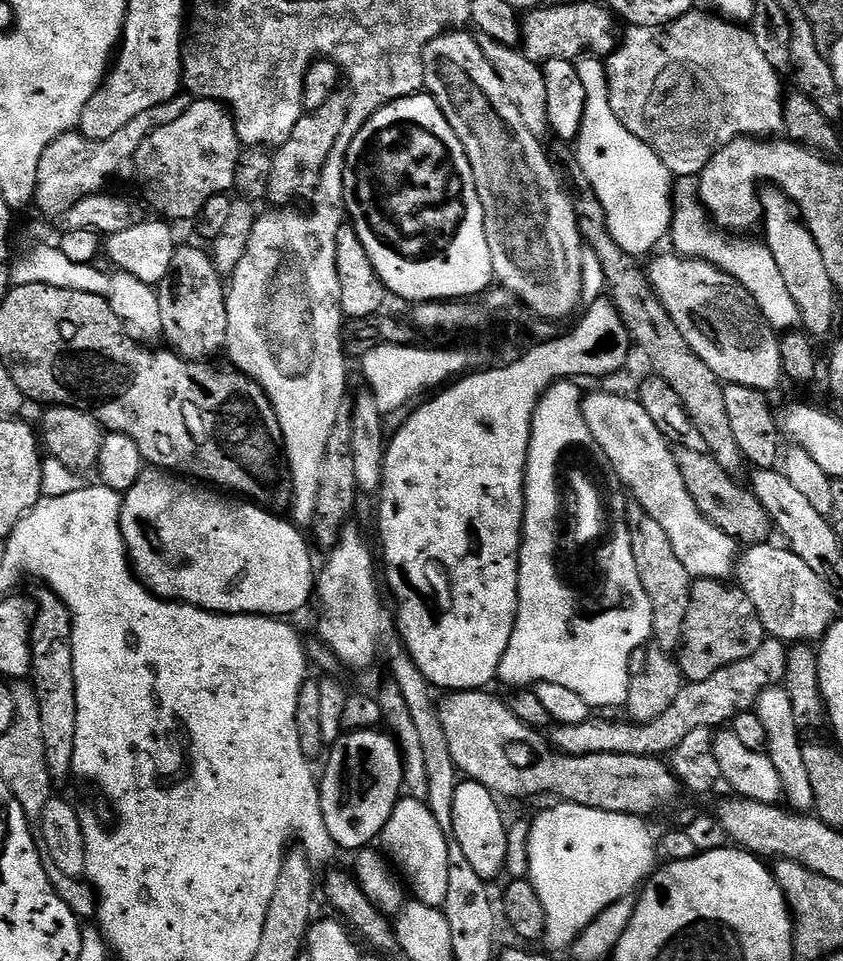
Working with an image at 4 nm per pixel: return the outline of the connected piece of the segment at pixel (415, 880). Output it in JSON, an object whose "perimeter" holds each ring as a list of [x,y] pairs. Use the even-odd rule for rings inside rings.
{"perimeter":[[[401,798],[386,822],[382,833],[383,840],[385,848],[383,851],[386,853],[387,859],[398,869],[399,875],[406,881],[411,895],[413,892],[416,895],[413,897],[428,908],[443,906],[446,902],[446,890],[450,883],[447,840],[443,837],[442,830],[427,803],[422,800]]]}

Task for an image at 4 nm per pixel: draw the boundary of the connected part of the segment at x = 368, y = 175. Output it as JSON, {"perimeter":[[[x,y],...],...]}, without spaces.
{"perimeter":[[[417,94],[417,95],[414,95],[414,96],[407,96],[407,97],[406,97],[406,98],[398,98],[398,99],[397,99],[397,100],[395,100],[395,101],[394,101],[394,102],[390,102],[390,103],[389,103],[389,104],[387,104],[387,105],[386,105],[386,106],[382,106],[382,110],[378,110],[378,111],[377,111],[377,112],[375,112],[375,114],[373,114],[373,116],[372,116],[372,117],[371,117],[371,118],[369,118],[369,120],[366,120],[366,121],[364,121],[364,125],[362,125],[362,127],[361,127],[361,128],[360,128],[360,129],[359,129],[359,130],[358,130],[358,134],[357,134],[357,135],[356,135],[356,137],[355,137],[355,138],[354,138],[354,142],[353,142],[353,143],[352,143],[352,145],[351,145],[351,146],[350,146],[350,154],[349,154],[349,155],[348,155],[348,156],[347,156],[347,158],[345,158],[345,159],[344,159],[344,182],[343,182],[343,185],[342,185],[342,195],[343,195],[343,197],[344,197],[344,202],[345,202],[345,205],[346,205],[346,216],[347,216],[347,219],[348,219],[348,220],[349,220],[349,221],[350,221],[350,223],[351,223],[351,225],[352,225],[352,227],[353,227],[353,228],[355,228],[355,229],[356,229],[356,233],[357,233],[357,234],[358,234],[358,238],[362,238],[362,246],[366,246],[366,254],[370,254],[370,262],[374,262],[374,270],[378,270],[378,278],[382,278],[382,282],[383,282],[383,283],[384,283],[384,287],[385,287],[385,288],[387,288],[387,289],[388,289],[388,291],[389,291],[389,293],[391,293],[391,295],[392,295],[392,296],[393,296],[393,297],[395,297],[395,296],[401,296],[401,298],[402,298],[402,299],[404,299],[404,300],[412,300],[412,301],[411,301],[411,302],[460,302],[460,301],[463,301],[463,300],[464,300],[464,299],[465,299],[465,298],[472,298],[472,297],[468,297],[468,296],[476,296],[476,295],[478,295],[478,294],[479,294],[479,292],[481,292],[481,294],[484,294],[484,293],[487,293],[487,292],[488,292],[488,291],[489,291],[489,289],[491,289],[491,288],[492,288],[492,287],[493,287],[493,284],[494,284],[494,262],[493,262],[493,261],[492,261],[492,259],[491,259],[491,258],[490,258],[490,242],[486,242],[486,226],[485,226],[485,225],[484,225],[484,211],[483,211],[483,210],[482,210],[482,202],[481,202],[481,201],[480,201],[480,199],[479,199],[479,198],[478,198],[478,186],[477,186],[477,185],[476,185],[476,183],[475,183],[475,182],[474,182],[474,170],[473,170],[473,169],[472,169],[472,167],[471,167],[471,166],[470,166],[470,158],[469,158],[469,157],[468,157],[468,155],[467,155],[467,154],[466,154],[466,150],[465,150],[465,149],[464,149],[464,147],[463,147],[463,146],[462,146],[462,142],[461,142],[461,141],[460,141],[460,139],[459,139],[459,138],[458,138],[458,134],[457,134],[457,133],[456,133],[456,131],[455,131],[455,130],[454,130],[454,126],[450,126],[450,122],[446,122],[446,114],[442,114],[442,110],[441,110],[441,109],[440,109],[440,107],[439,107],[439,106],[438,106],[438,102],[437,102],[437,101],[436,101],[436,99],[435,99],[435,98],[433,98],[433,97],[432,97],[432,96],[429,96],[429,95],[427,95],[427,94]]]}

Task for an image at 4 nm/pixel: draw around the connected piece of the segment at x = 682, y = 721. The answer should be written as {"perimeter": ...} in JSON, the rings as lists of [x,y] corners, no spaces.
{"perimeter":[[[766,638],[750,658],[734,662],[734,666],[722,666],[718,674],[710,674],[706,682],[685,683],[684,688],[674,698],[670,710],[654,722],[637,724],[627,719],[596,720],[590,718],[581,724],[561,724],[550,732],[550,743],[557,752],[565,756],[585,756],[586,754],[634,754],[635,756],[667,757],[690,734],[690,730],[710,728],[723,729],[731,725],[733,719],[743,712],[753,711],[758,698],[767,688],[775,688],[787,673],[789,649],[782,640]]]}

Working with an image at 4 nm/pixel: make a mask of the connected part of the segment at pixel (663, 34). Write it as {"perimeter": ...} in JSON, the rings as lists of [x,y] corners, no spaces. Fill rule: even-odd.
{"perimeter":[[[690,11],[662,26],[625,27],[622,39],[606,60],[610,107],[618,114],[618,122],[634,138],[646,142],[676,178],[699,177],[710,158],[739,136],[772,138],[784,132],[786,88],[780,85],[781,73],[770,66],[747,27],[704,12]]]}

